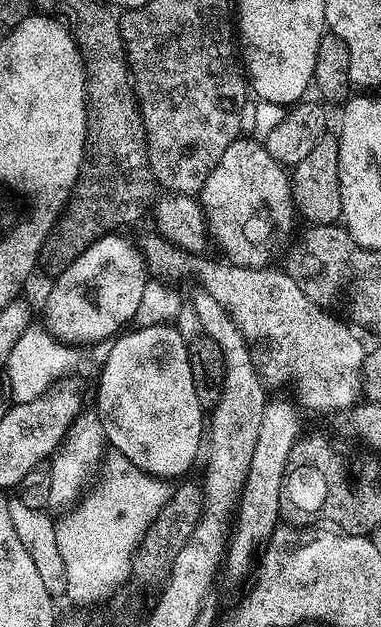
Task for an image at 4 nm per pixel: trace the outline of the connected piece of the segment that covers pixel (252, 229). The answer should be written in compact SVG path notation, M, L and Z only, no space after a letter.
M239 136L223 152L223 160L215 164L215 172L207 176L207 184L203 184L199 195L199 201L205 219L209 221L209 232L212 239L221 245L222 250L229 258L228 261L235 266L242 266L248 270L264 270L270 265L273 254L281 250L281 245L289 238L293 230L293 183L291 174L284 166L280 166L267 152L267 148L258 139L252 136Z

